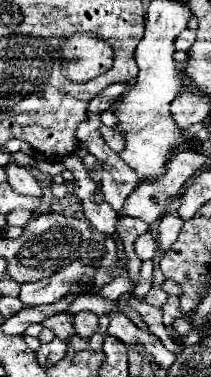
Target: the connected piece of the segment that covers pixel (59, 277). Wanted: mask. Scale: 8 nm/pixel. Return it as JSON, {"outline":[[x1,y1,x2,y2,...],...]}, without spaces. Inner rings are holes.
{"outline":[[71,262,61,272,55,272,49,278,41,278,37,282,21,284,21,302,25,306,39,306,39,304,53,304,63,300,85,276,95,276,95,266,85,262]]}

